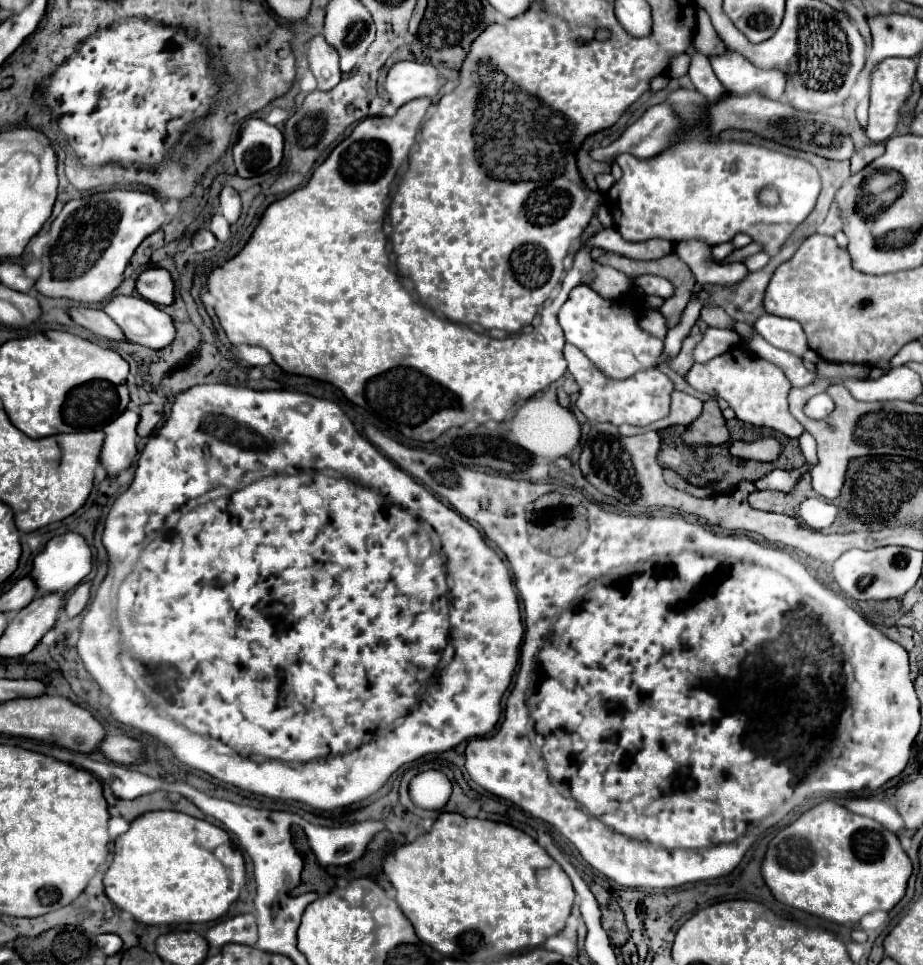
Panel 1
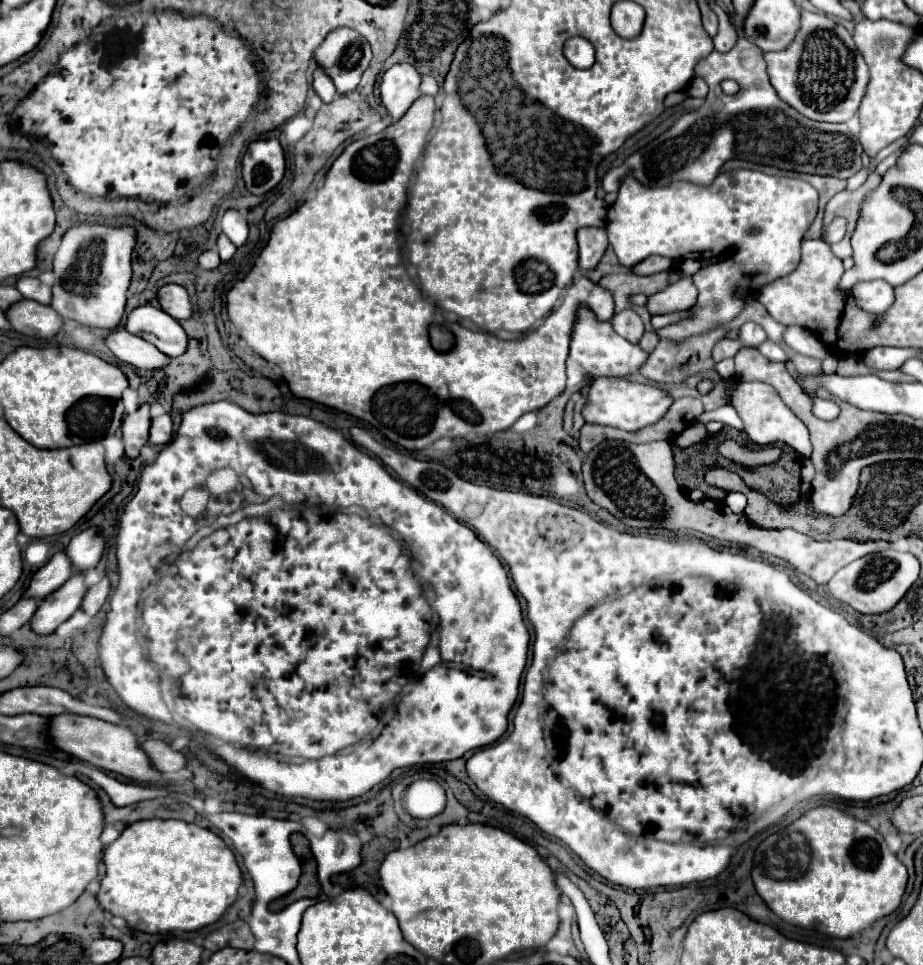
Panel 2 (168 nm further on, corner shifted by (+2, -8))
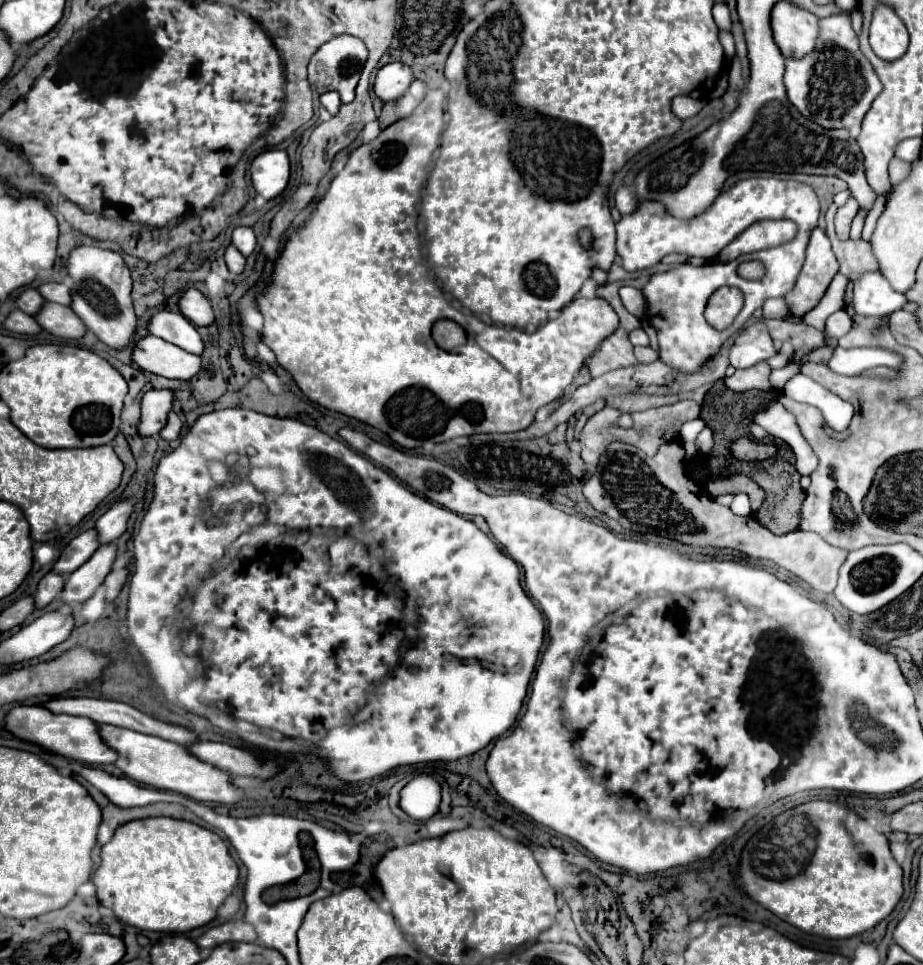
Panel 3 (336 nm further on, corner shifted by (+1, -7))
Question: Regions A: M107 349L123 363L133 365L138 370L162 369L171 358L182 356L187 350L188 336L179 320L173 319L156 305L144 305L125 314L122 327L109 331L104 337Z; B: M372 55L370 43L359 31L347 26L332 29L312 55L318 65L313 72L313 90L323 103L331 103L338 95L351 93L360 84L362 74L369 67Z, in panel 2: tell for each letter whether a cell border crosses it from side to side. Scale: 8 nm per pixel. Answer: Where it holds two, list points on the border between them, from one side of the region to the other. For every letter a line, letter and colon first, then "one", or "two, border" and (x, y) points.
A: two, border (122, 327), (132, 334), (151, 342), (170, 358)
B: two, border (318, 66), (331, 79), (338, 94)

